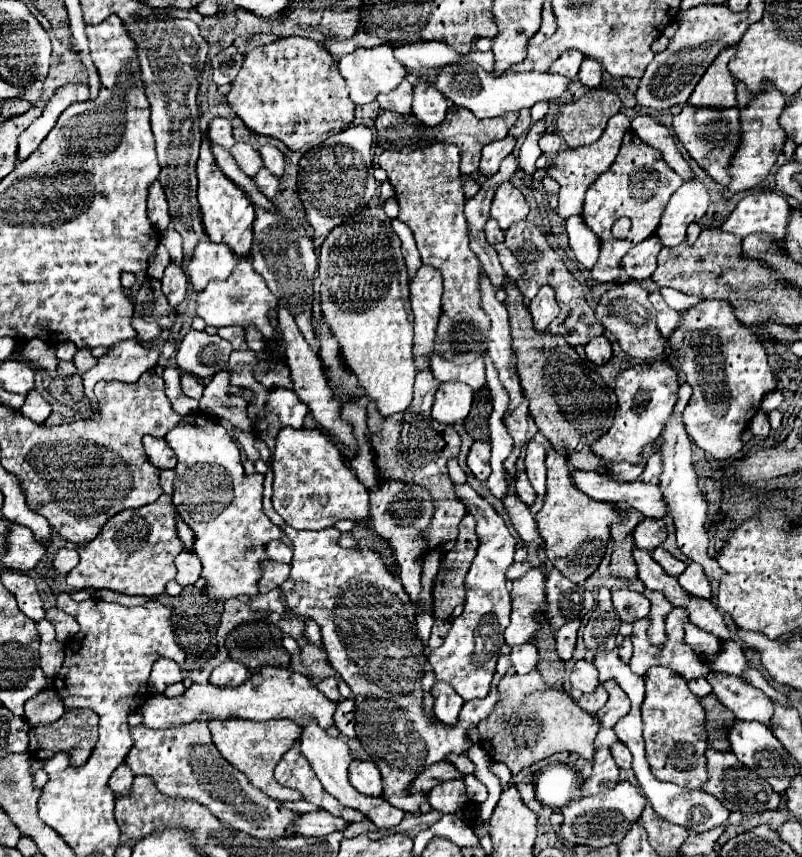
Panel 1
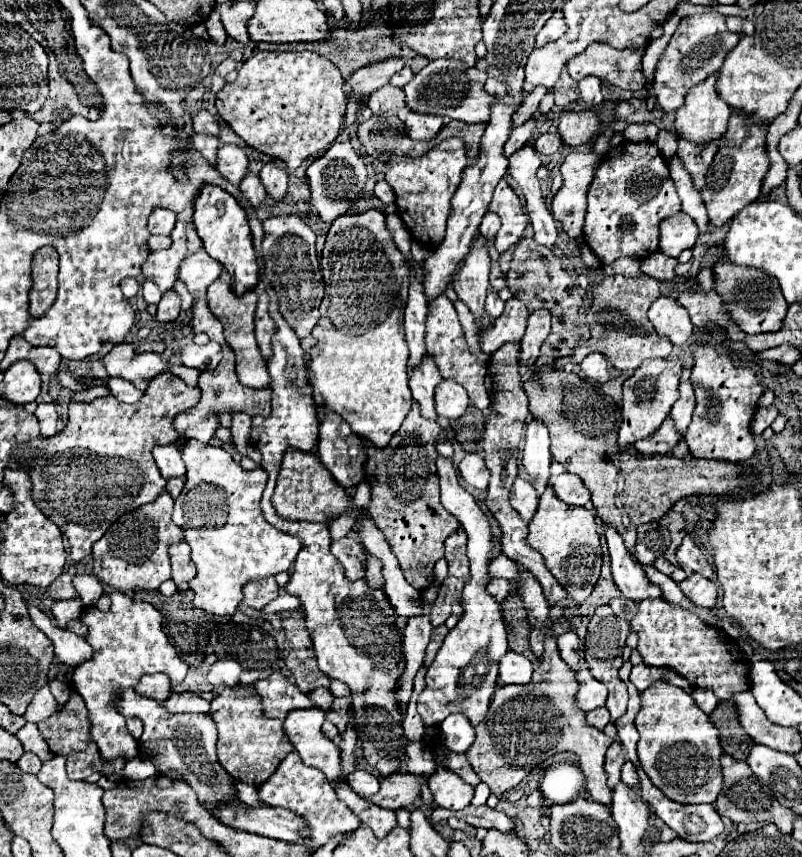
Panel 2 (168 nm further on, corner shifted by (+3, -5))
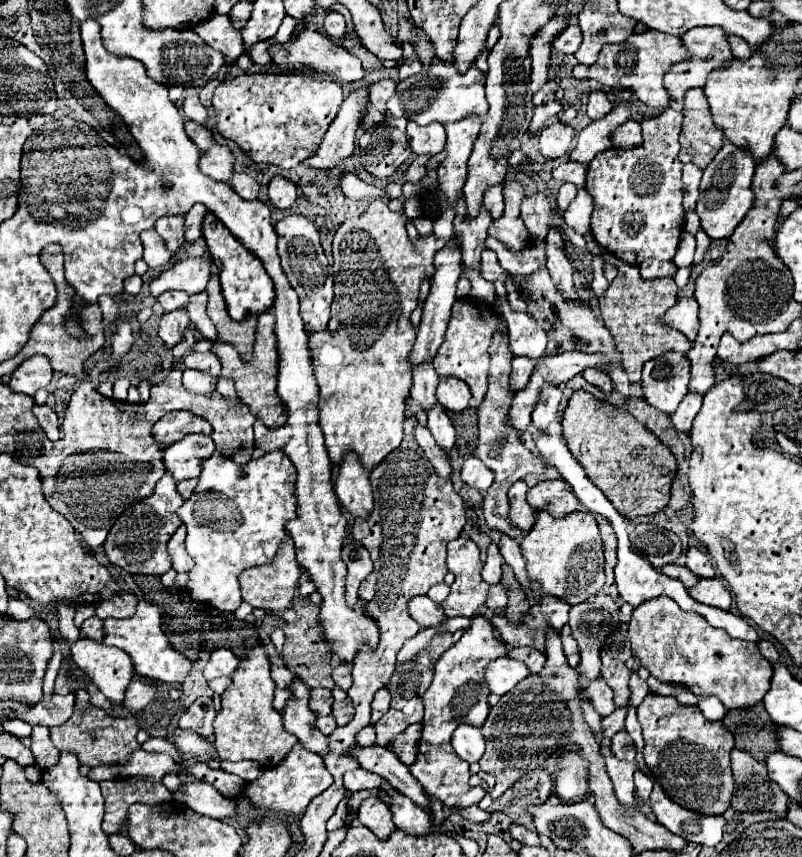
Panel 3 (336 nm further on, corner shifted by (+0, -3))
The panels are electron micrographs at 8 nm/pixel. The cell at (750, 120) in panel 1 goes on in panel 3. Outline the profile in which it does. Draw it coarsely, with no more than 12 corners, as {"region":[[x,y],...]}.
{"region":[[724,141],[704,169],[696,213],[728,239],[752,207],[756,163]]}

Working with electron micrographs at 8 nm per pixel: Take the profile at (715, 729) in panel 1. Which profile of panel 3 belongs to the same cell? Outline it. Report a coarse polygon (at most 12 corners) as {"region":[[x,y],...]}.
{"region":[[762,703],[728,711],[736,747],[764,761],[780,751],[778,725]]}

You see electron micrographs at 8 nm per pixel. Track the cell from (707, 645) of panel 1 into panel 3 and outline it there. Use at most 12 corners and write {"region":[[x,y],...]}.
{"region":[[668,597],[636,607],[632,653],[652,677],[726,709],[770,689],[758,643]]}

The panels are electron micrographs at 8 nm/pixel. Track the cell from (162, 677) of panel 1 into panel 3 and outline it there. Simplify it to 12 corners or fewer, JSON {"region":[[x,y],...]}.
{"region":[[132,681],[122,707],[138,713],[154,699],[154,685]]}

